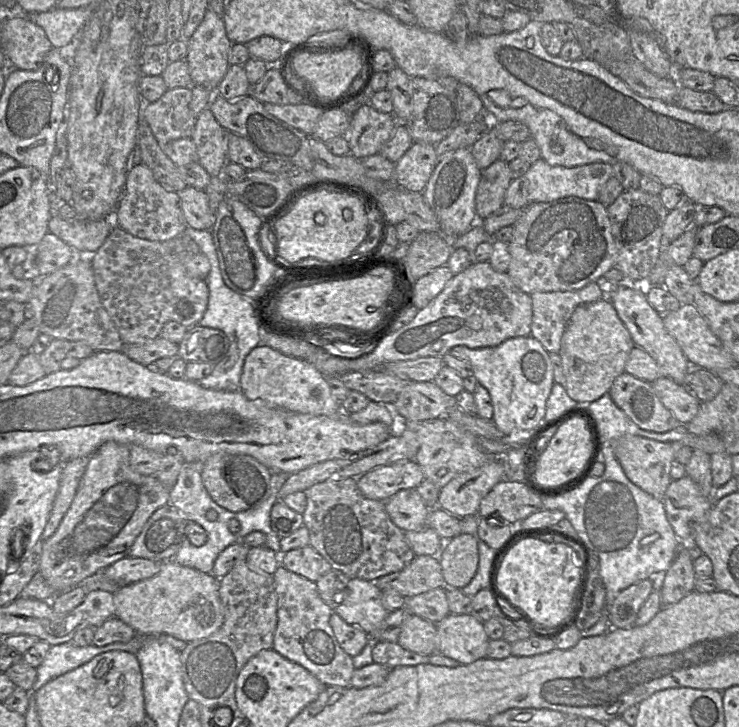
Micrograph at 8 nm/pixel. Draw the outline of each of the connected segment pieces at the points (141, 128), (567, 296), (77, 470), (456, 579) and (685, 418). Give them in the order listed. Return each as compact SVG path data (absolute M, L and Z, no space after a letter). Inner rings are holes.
M142 108L138 116L135 146L132 150L134 165L145 164L155 180L169 192L179 192L187 187L180 168L162 151L144 119Z
M592 282L575 291L536 291L532 293L533 317L530 335L540 341L549 353L559 353L562 336L574 310L580 305L596 302L605 298L606 295L612 292L613 287L616 286L606 286L603 282Z
M84 456L65 464L49 519L42 533L42 541L50 538L60 525L74 499L89 460L90 456Z
M461 533L448 541L437 555L442 568L444 586L461 589L476 574L479 562L478 538Z
M660 377L651 384L662 404L673 413L679 424L686 425L697 415L701 402L685 385L669 377Z

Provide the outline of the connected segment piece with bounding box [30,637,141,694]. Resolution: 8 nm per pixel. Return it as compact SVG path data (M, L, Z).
M136 637L128 643L118 642L102 647L93 645L79 647L72 641L51 646L44 661L37 668L37 679L30 693L34 694L51 680L82 666L98 654L118 650L136 655L140 647L141 637Z

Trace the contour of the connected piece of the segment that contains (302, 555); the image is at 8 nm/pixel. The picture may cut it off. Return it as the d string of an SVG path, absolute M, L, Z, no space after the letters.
M311 545L282 554L280 565L312 582L316 582L332 570L330 563Z

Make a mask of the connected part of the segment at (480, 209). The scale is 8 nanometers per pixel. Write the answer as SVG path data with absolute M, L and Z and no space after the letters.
M497 160L482 171L476 190L477 220L484 220L504 205L507 188L512 182L508 163Z

